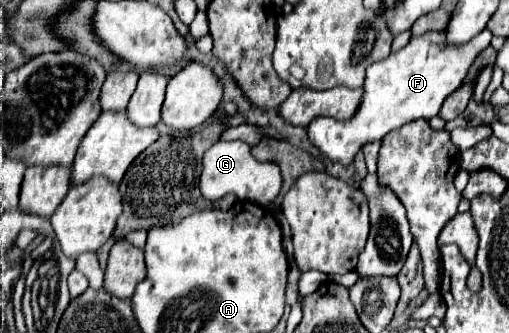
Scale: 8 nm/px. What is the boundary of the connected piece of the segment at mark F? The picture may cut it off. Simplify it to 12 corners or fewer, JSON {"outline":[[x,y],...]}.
{"outline":[[426,32],[366,68],[348,122],[314,118],[310,142],[350,164],[366,142],[430,120],[490,46]]}

